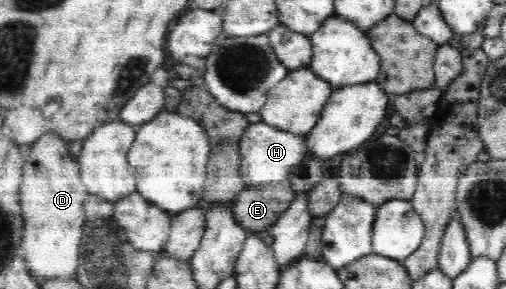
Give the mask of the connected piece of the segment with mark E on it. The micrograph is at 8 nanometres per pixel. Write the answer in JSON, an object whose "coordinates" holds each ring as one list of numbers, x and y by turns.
{"coordinates":[[288,180,250,187,236,196,233,214,246,231,260,234,274,226,296,195]]}

